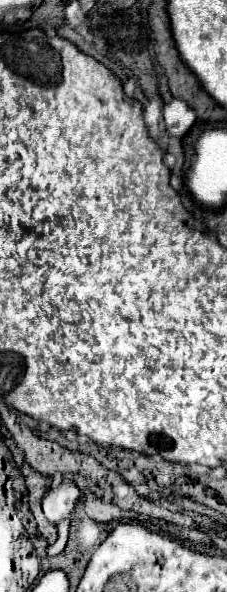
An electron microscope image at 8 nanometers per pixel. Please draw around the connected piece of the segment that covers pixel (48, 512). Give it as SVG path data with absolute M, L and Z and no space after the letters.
M64 480L58 490L50 490L50 492L46 492L46 496L42 498L44 516L46 516L52 524L56 524L56 526L58 526L62 520L72 520L72 518L74 518L74 506L76 506L78 496L80 496L80 490L76 488L76 484Z

